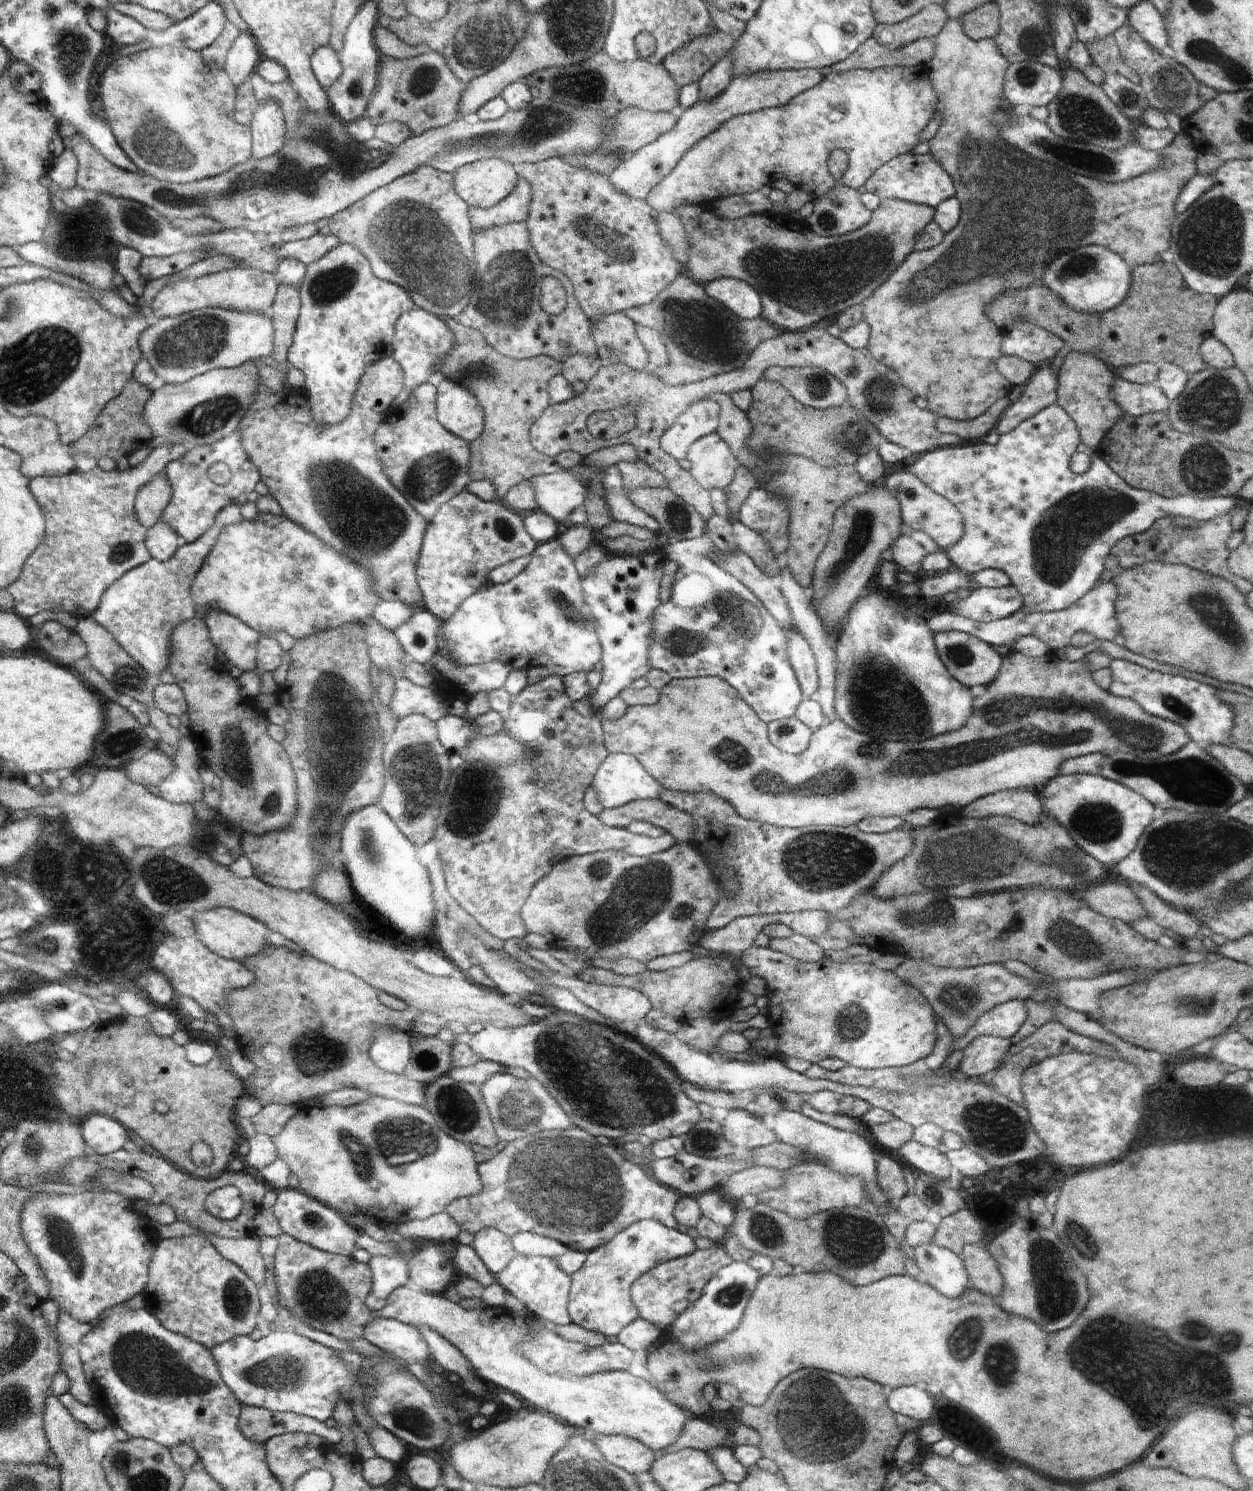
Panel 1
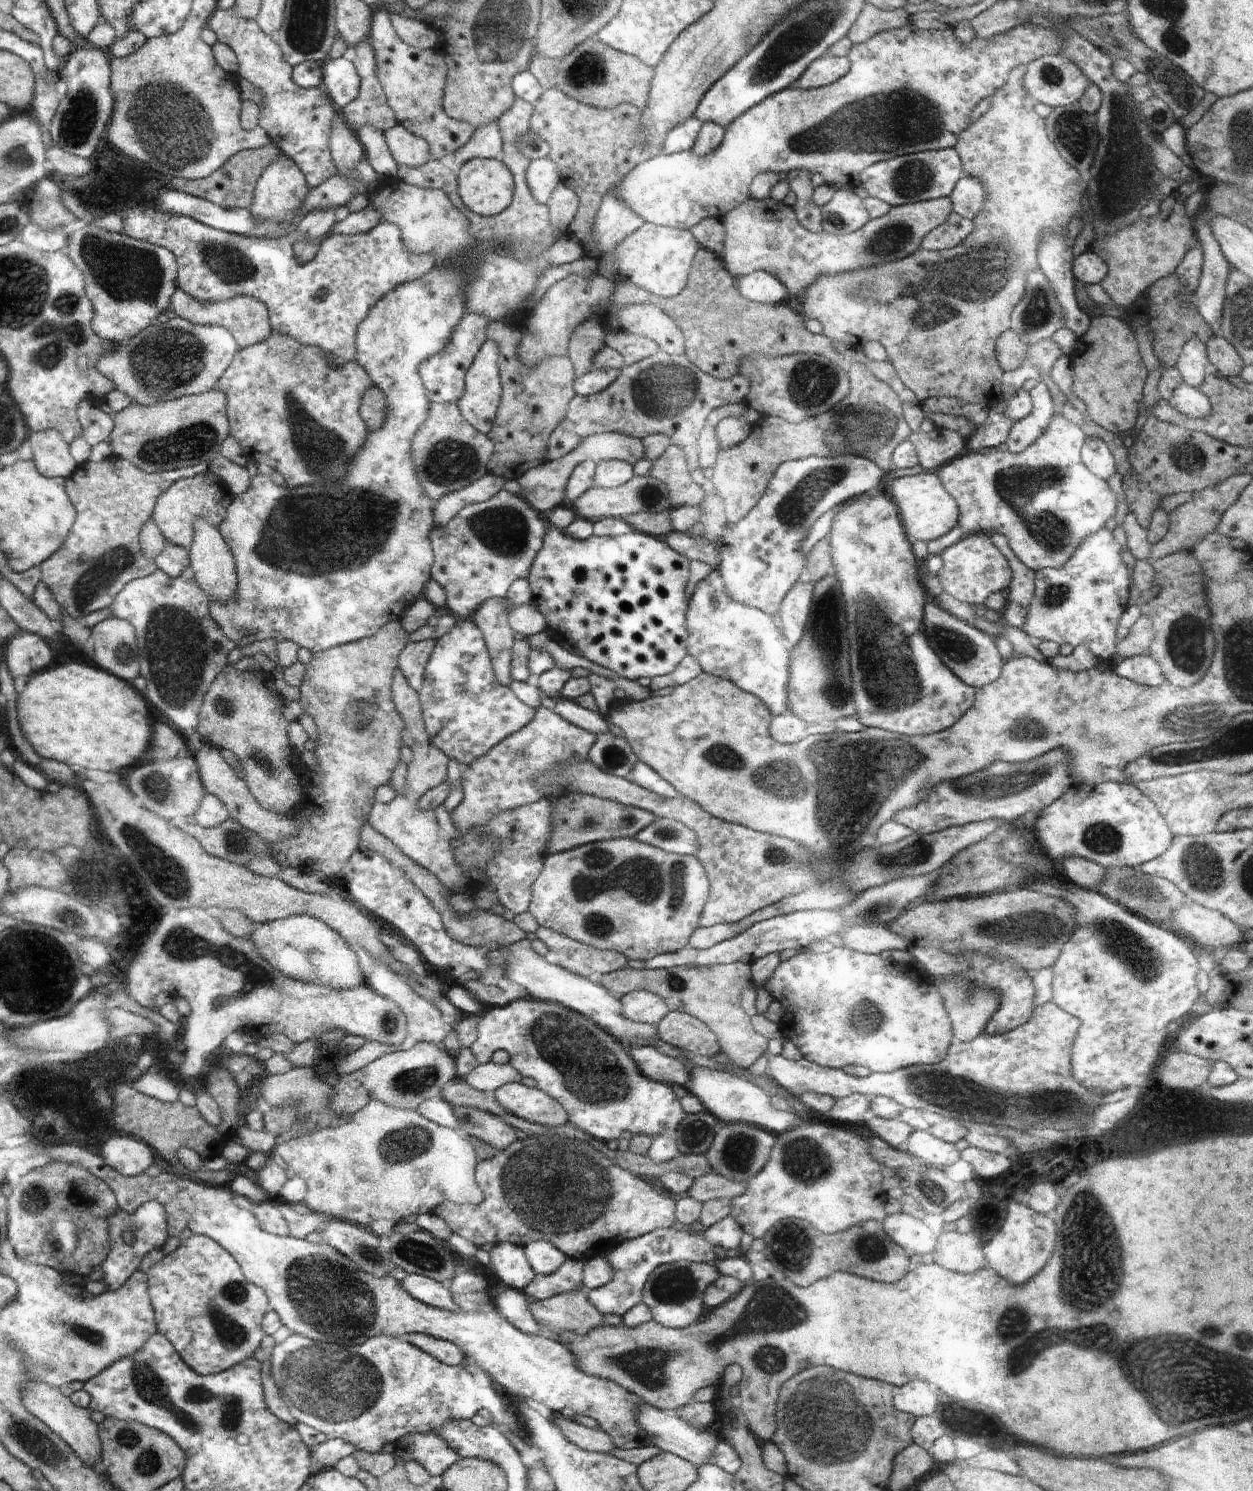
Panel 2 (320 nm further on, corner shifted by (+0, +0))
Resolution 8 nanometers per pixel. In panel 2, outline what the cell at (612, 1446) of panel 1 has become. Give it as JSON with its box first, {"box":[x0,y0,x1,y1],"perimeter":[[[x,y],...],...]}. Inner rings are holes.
{"box":[552,1412,614,1454],"perimeter":[[[554,1412],[552,1419],[554,1424],[562,1430],[562,1434],[570,1442],[576,1444],[578,1448],[606,1454],[609,1454],[610,1450],[614,1450],[614,1442],[612,1442],[612,1438],[604,1430],[587,1428],[574,1420],[570,1420],[570,1417],[566,1418],[565,1415],[564,1412]]]}

